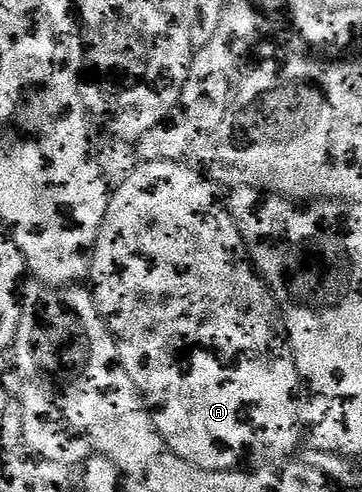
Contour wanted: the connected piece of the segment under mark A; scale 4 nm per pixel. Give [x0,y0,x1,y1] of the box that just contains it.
[89,162,301,470]

